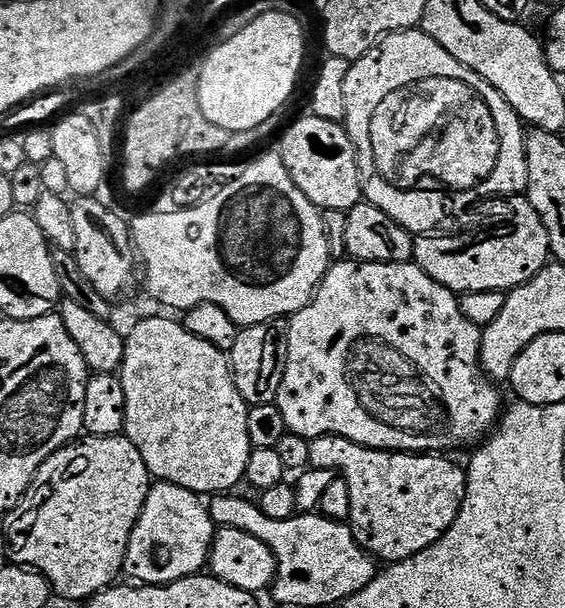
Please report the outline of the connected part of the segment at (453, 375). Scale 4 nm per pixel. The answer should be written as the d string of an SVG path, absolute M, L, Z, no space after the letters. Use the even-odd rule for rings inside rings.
M356 261L334 262L317 286L317 294L311 302L303 310L296 311L288 320L287 369L283 373L283 385L279 385L275 406L283 413L286 428L292 434L310 441L324 435L338 435L347 441L371 447L374 451L448 452L448 447L461 447L472 439L480 440L498 422L503 411L501 395L497 392L498 384L490 379L481 367L481 332L482 328L476 327L474 323L467 321L467 317L463 317L460 298L443 285L439 285L439 281L427 277L427 273L423 273L423 269L412 261L372 265Z

